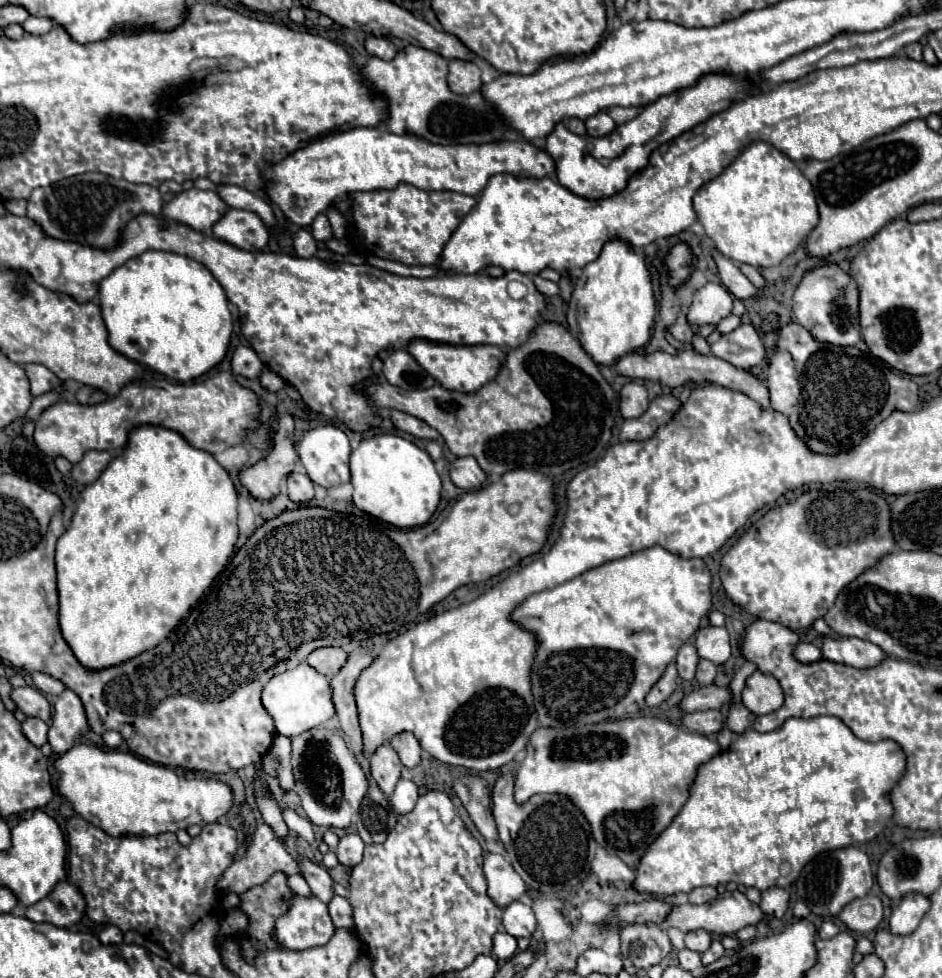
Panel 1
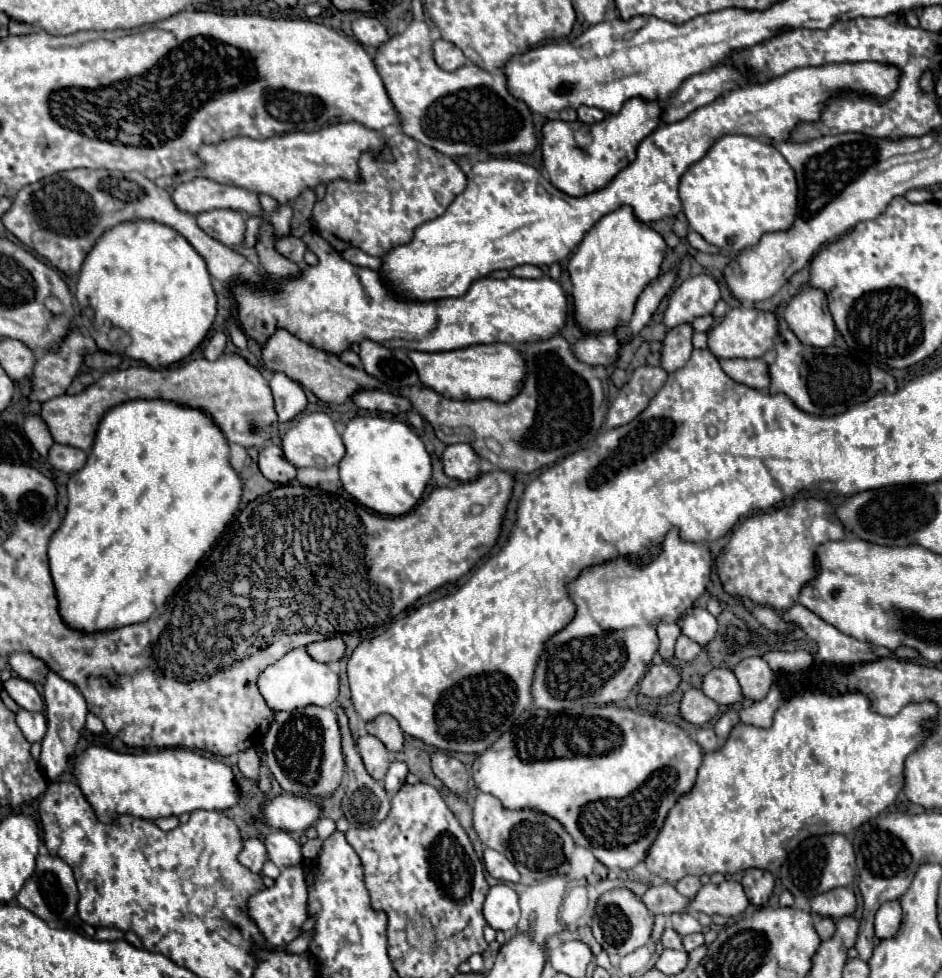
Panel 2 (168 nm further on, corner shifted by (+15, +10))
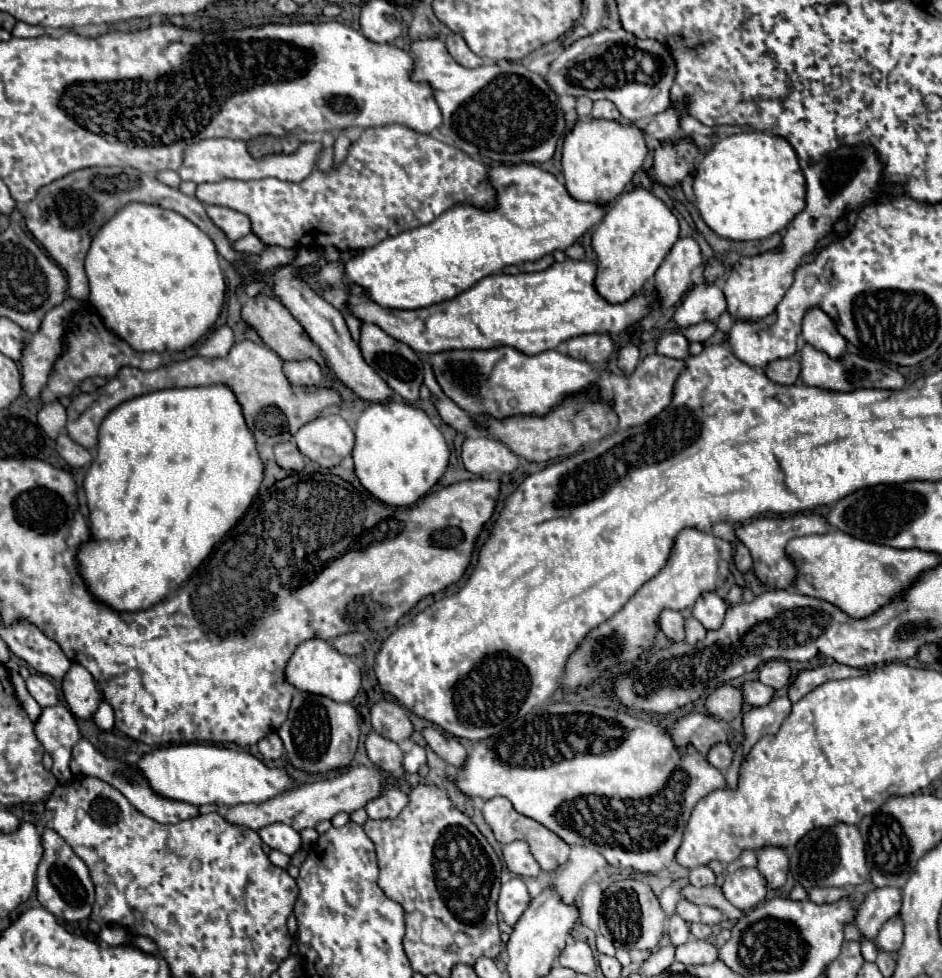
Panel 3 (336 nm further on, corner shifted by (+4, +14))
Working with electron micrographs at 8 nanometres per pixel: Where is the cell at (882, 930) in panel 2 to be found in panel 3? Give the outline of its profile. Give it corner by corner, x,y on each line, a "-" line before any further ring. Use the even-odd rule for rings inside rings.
895,916
881,926
879,934
875,936
875,946
883,952
897,952
901,944
903,944
903,922
901,916

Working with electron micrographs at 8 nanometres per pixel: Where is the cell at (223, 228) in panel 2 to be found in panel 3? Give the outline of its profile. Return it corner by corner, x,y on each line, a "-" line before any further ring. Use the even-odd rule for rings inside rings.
205,206
205,212
213,220
213,224
217,228
221,228
223,234
231,242
235,242
235,240
239,240
251,232
249,218
237,210
231,210
225,206

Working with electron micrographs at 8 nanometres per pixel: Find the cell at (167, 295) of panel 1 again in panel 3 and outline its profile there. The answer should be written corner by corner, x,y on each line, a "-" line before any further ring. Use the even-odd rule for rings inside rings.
131,202
127,206
123,206
91,240
91,248
87,252
85,258
85,272
89,278
89,286
91,286
91,304
99,310
99,314
103,316
107,328
111,328
111,332
115,332
119,338
127,340
127,344
131,344
131,348
135,348
137,352
179,352
185,350
189,346
193,346
217,320
221,308
223,308
223,300
225,300
225,276
223,270
219,266
219,254
215,250
213,240
201,232
191,220
187,220
185,216
161,208
161,206
153,206
153,204
143,204
143,202

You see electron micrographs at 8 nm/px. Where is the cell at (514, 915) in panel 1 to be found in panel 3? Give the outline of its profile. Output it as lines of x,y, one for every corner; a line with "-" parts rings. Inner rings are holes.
511,878
509,882
505,882
501,886
499,902
497,902
503,920
509,926
515,926
515,922
519,920
519,916
525,912
529,900
531,898
529,898
527,886
525,886
525,882
521,878

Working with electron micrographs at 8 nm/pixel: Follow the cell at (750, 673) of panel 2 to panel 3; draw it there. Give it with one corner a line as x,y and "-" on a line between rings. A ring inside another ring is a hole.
769,660
759,668
759,680
767,686
773,686
775,690
787,688
791,682
791,668
783,660

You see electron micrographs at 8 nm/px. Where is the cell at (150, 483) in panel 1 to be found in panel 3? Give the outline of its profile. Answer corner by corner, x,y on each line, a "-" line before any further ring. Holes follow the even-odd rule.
225,384
157,390
157,392
149,392
149,394
137,396
133,400
127,400
121,406
117,406
115,410
111,410
105,416
105,420
101,422
97,446
99,446
99,454
93,460
93,464
89,466
89,470
85,474
85,482
83,482
83,488
87,494
87,506
91,512
91,540
87,544
83,544
83,548
79,550
79,556
77,556
79,572
87,580
91,594
99,602
109,604
111,608
115,608
119,612
145,610
145,608
151,608
151,604
157,604
159,600
163,600
169,594
169,590
183,584
191,576
191,572
209,556
211,548
237,524
237,520
249,508
249,504
253,502
253,498
261,486
263,462
257,452
255,436
245,424
241,404
237,402
235,392

